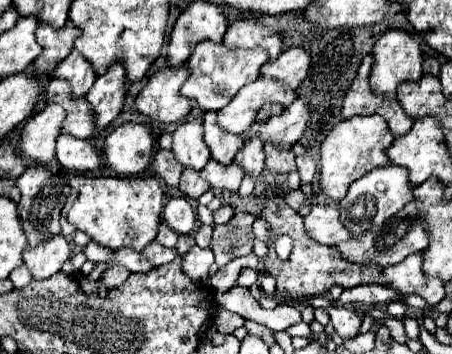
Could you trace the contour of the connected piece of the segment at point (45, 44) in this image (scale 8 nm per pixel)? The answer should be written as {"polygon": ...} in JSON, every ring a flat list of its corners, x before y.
{"polygon":[[40,23,38,29,36,29,36,41,38,45,42,47,42,53,34,59,34,69,36,71,44,71,44,73,52,73,52,69,70,53,72,45,74,45,74,39,80,35,80,29,74,27,74,25,64,25,62,29,54,29,52,25,48,23]]}

